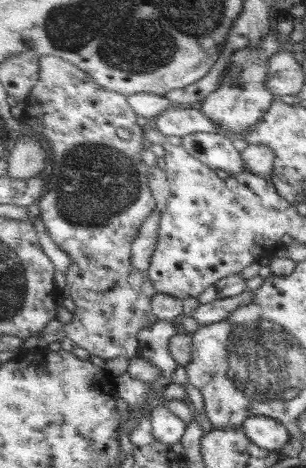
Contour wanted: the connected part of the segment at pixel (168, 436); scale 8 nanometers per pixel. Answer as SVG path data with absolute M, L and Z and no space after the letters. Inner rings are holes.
M165 405L156 406L151 413L153 433L166 444L180 443L188 424Z

